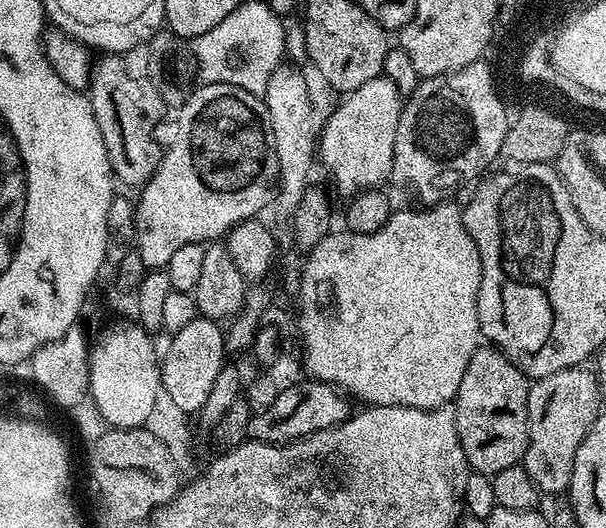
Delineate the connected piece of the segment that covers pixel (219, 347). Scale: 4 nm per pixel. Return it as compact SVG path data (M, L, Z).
M197 317L182 329L182 333L167 340L168 348L162 351L160 386L163 394L176 402L178 409L199 413L202 405L206 405L206 397L210 397L210 389L218 373L226 365L224 334L219 322Z

